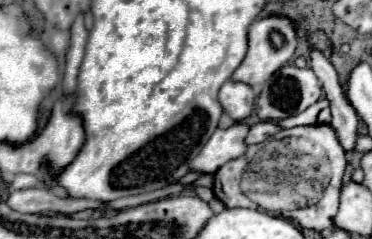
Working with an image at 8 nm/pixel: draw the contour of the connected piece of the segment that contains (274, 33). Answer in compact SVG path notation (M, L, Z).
M270 16L270 18L262 18L250 24L248 30L248 52L242 60L242 64L236 68L236 72L232 74L234 82L246 82L248 86L262 86L266 82L266 78L270 78L270 74L274 74L274 70L282 68L294 54L296 50L296 24L284 16Z

